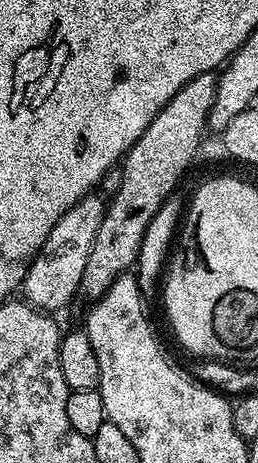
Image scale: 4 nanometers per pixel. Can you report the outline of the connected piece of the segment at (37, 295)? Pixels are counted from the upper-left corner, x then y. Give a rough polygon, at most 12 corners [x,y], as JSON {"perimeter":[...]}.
{"perimeter":[[89,194],[50,230],[24,276],[41,312],[77,299],[106,200]]}

